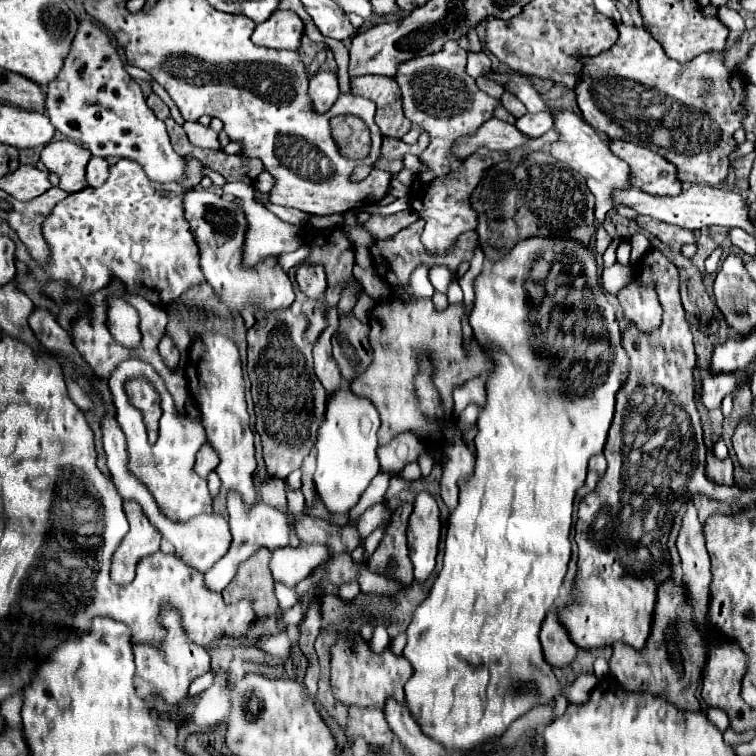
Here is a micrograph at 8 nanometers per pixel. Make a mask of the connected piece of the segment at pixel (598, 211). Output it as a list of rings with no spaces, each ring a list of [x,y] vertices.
[[[555,112],[555,128],[559,130],[559,140],[553,142],[551,146],[551,156],[559,158],[561,162],[567,162],[573,170],[577,170],[579,174],[585,176],[589,190],[595,196],[595,226],[603,228],[603,220],[605,214],[609,210],[617,210],[623,218],[635,220],[635,210],[631,210],[631,206],[615,206],[613,200],[613,192],[615,190],[631,190],[631,168],[627,166],[627,162],[623,162],[621,158],[617,158],[615,154],[611,154],[607,142],[603,140],[601,134],[595,132],[595,128],[591,128],[581,116],[573,114],[573,112]]]

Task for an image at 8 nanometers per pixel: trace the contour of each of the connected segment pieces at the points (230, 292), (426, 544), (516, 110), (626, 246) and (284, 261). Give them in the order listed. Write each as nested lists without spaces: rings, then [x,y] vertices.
[[[197,188],[183,196],[183,210],[201,252],[201,270],[205,274],[205,280],[215,288],[221,302],[231,312],[241,312],[247,304],[259,306],[265,312],[291,306],[291,302],[295,300],[293,286],[287,274],[277,266],[277,258],[271,256],[251,270],[241,268],[243,236],[247,230],[247,220],[241,206],[237,206],[235,202],[227,202],[209,190]]]
[[[419,492],[407,528],[409,556],[413,562],[417,582],[427,580],[429,574],[433,572],[439,538],[441,538],[439,506],[429,492]]]
[[[503,94],[501,96],[501,102],[503,102],[503,106],[515,116],[516,119],[521,118],[527,110],[525,110],[525,106],[523,106],[523,102],[519,102],[519,98],[515,98],[515,94]]]
[[[622,241],[617,248],[616,261],[622,265],[630,264],[631,249],[630,242]]]
[[[303,244],[303,246],[301,246],[299,250],[295,250],[295,252],[281,254],[281,256],[279,256],[279,266],[283,266],[283,270],[289,270],[289,268],[301,264],[301,262],[307,258],[307,254],[309,254],[309,248]]]

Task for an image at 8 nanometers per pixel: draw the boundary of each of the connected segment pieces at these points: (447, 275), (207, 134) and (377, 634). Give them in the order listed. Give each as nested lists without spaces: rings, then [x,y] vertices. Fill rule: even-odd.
[[[429,270],[429,280],[436,291],[440,291],[440,287],[448,287],[453,280],[453,272],[449,270]]]
[[[191,122],[191,124],[185,124],[185,132],[187,132],[187,138],[193,146],[221,148],[219,140],[217,140],[217,132],[213,132],[209,126],[201,126],[199,122]]]
[[[375,626],[373,628],[373,636],[369,640],[370,650],[375,653],[381,653],[390,641],[390,637],[387,632],[385,632],[385,626]]]

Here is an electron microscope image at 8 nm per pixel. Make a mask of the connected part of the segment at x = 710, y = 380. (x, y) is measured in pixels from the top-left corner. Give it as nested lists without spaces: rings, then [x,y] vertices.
[[[713,374],[713,376],[705,376],[703,378],[703,404],[713,410],[719,408],[721,400],[735,392],[739,384],[739,378],[735,378],[735,374]]]

